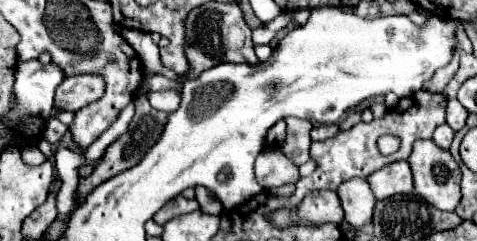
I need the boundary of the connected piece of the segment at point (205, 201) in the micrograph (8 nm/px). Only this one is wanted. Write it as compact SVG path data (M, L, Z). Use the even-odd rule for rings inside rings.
M196 186L196 200L200 202L200 210L204 214L212 214L212 216L218 216L222 214L222 204L216 196L212 196L204 186Z

